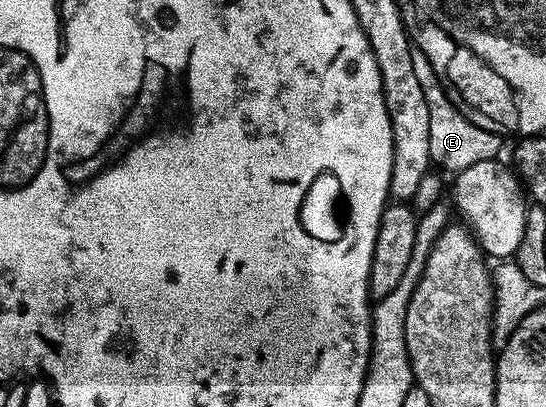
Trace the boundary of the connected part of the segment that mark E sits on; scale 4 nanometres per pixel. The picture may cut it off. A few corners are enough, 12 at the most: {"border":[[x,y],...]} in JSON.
{"border":[[426,53],[412,65],[427,100],[429,157],[445,172],[495,160],[499,134],[452,103]]}

